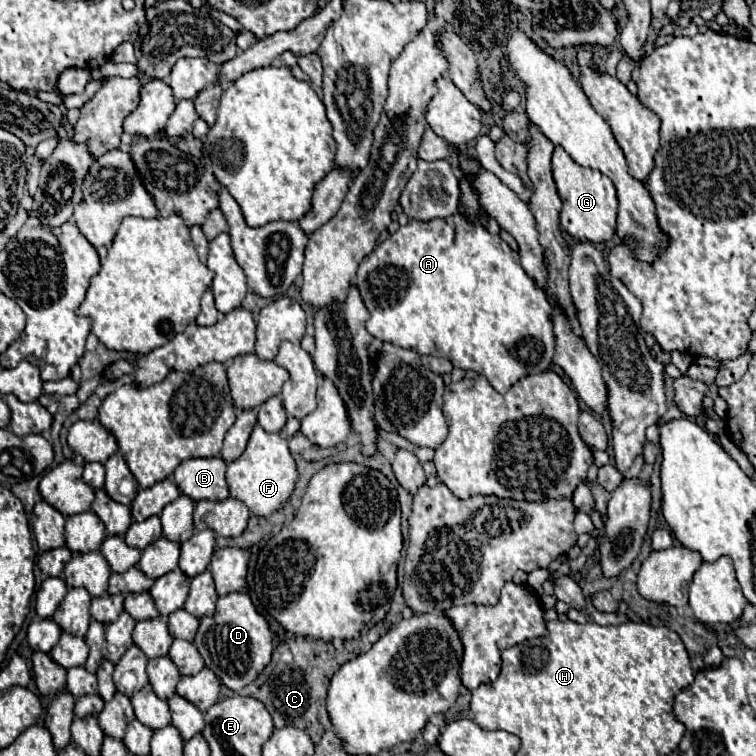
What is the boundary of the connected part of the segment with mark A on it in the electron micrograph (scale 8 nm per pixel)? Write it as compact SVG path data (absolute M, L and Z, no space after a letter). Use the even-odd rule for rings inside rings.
M453 214L449 218L435 218L429 222L419 222L419 220L409 220L405 226L401 226L397 232L389 234L389 238L385 242L381 242L369 256L365 256L365 260L359 264L357 270L357 288L361 292L361 298L371 314L371 318L367 320L367 330L383 340L383 342L391 342L391 344L399 344L401 348L411 348L419 354L431 354L431 356L441 356L447 358L453 366L461 368L461 370L475 370L481 372L483 368L483 376L489 380L489 384L505 394L513 384L517 384L521 378L529 376L529 374L543 374L549 372L553 366L553 356L555 356L555 332L553 332L553 308L547 300L547 294L543 292L543 288L539 288L535 284L535 280L521 268L519 264L519 254L513 252L509 248L509 244L505 240L501 240L497 234L487 232L487 228L479 222L469 222L463 214Z

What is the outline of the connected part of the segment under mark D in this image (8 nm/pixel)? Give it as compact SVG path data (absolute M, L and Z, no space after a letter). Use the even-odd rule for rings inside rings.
M231 592L221 596L217 600L215 614L201 618L193 644L203 656L205 666L211 668L215 676L219 676L219 680L235 692L251 684L265 670L273 652L269 622L257 612L247 592Z

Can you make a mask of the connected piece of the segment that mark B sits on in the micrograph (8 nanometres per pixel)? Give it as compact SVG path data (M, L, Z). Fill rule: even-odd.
M219 456L213 458L191 458L181 462L173 480L179 490L191 500L225 500L229 496L229 486L225 480L227 462Z

